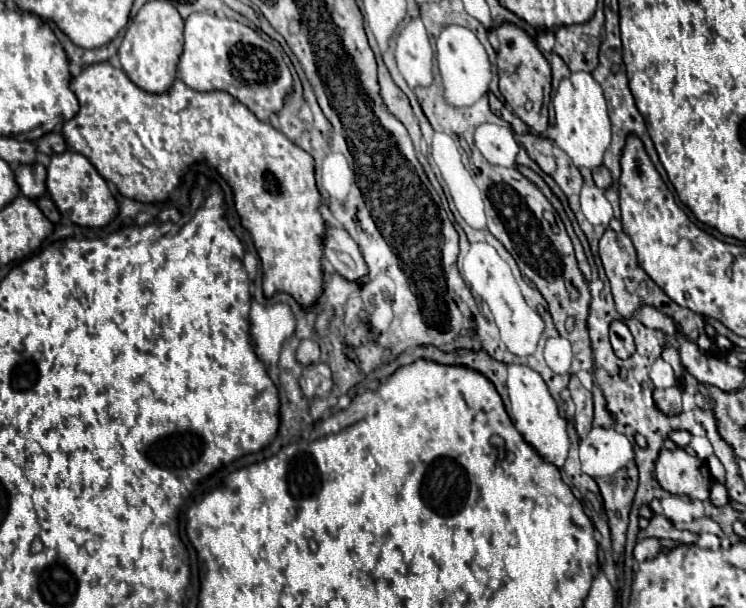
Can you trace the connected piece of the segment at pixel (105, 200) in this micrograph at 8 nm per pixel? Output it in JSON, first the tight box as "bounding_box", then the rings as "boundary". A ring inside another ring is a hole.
{"bounding_box":[46,149,118,227],"boundary":[[[72,149],[64,153],[56,153],[50,157],[50,163],[46,167],[46,191],[56,203],[58,211],[68,217],[76,225],[84,227],[104,227],[110,223],[118,211],[118,203],[114,195],[108,189],[108,183],[104,177],[96,171],[96,167],[84,157],[82,153],[76,153]]]}

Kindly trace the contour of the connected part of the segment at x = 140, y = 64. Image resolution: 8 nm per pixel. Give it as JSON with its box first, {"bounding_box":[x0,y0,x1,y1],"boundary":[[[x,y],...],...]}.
{"bounding_box":[118,1,184,93],"boundary":[[[168,1],[146,3],[128,23],[118,49],[124,73],[148,93],[164,93],[176,79],[176,61],[184,43],[184,19]]]}

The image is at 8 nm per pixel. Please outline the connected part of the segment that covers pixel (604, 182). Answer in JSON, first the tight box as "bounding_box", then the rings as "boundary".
{"bounding_box":[592,165,610,189],"boundary":[[[598,165],[596,169],[592,169],[592,177],[594,177],[594,183],[600,187],[600,189],[606,189],[610,185],[610,173],[604,165]]]}

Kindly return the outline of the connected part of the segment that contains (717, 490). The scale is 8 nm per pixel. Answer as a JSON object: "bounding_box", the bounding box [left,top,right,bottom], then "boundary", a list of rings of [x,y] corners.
{"bounding_box":[710,483,730,505],"boundary":[[[714,483],[712,487],[712,493],[710,493],[710,501],[714,505],[728,505],[730,503],[730,495],[728,495],[728,489],[722,485],[722,483]]]}

